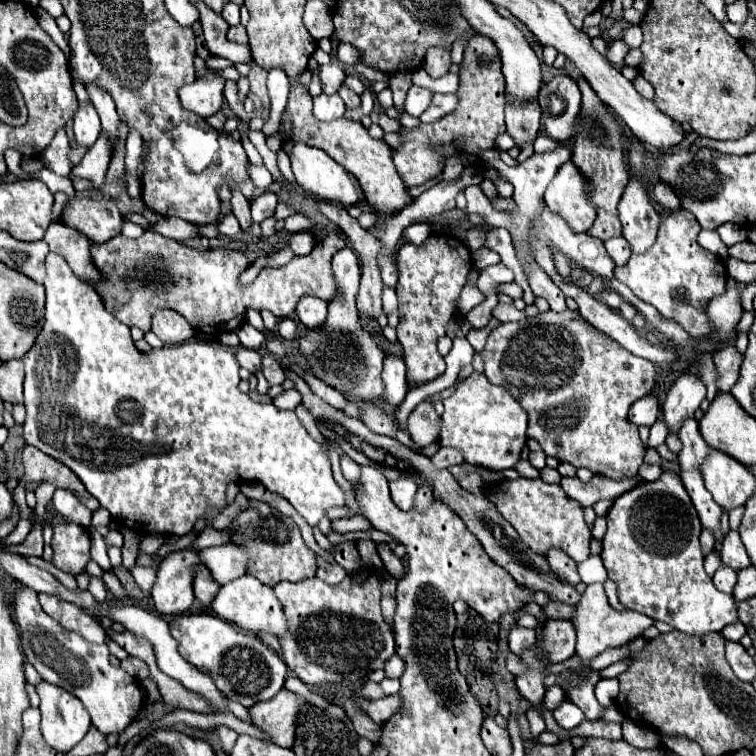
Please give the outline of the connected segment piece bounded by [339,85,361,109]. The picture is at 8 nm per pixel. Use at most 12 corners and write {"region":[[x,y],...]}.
{"region":[[347,85],[339,89],[341,99],[347,109],[353,109],[361,103],[355,95]]}

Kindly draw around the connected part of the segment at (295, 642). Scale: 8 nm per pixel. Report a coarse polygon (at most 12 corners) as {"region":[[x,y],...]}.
{"region":[[375,573],[273,587],[283,661],[355,683],[395,653]]}

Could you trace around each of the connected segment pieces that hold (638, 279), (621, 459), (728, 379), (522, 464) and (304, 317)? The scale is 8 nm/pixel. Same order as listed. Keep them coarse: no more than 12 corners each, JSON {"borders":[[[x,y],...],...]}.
{"borders":[[[689,211],[615,279],[695,339],[725,293],[721,257],[697,243]],[[579,311],[501,323],[485,377],[543,451],[631,479],[657,369]],[[733,345],[715,353],[717,389],[731,391],[739,377],[741,355]],[[521,459],[515,465],[521,477],[535,479],[539,471],[533,469],[528,460]],[[305,295],[295,313],[307,329],[327,317],[327,301]]]}

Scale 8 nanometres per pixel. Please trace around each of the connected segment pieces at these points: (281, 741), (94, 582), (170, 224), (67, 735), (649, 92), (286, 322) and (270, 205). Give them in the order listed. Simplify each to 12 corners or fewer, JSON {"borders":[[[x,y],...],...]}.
{"borders":[[[301,695],[277,697],[247,711],[275,745],[291,747]],[[91,577],[89,593],[99,603],[107,599],[107,587],[99,577]],[[165,217],[148,229],[183,242],[197,236],[196,226]],[[41,681],[35,689],[43,739],[71,751],[91,727],[73,693]],[[637,75],[633,87],[645,99],[653,99],[653,87]],[[290,318],[278,324],[281,338],[292,341],[297,324]],[[265,191],[251,203],[255,223],[271,217],[277,207],[277,195]]]}

